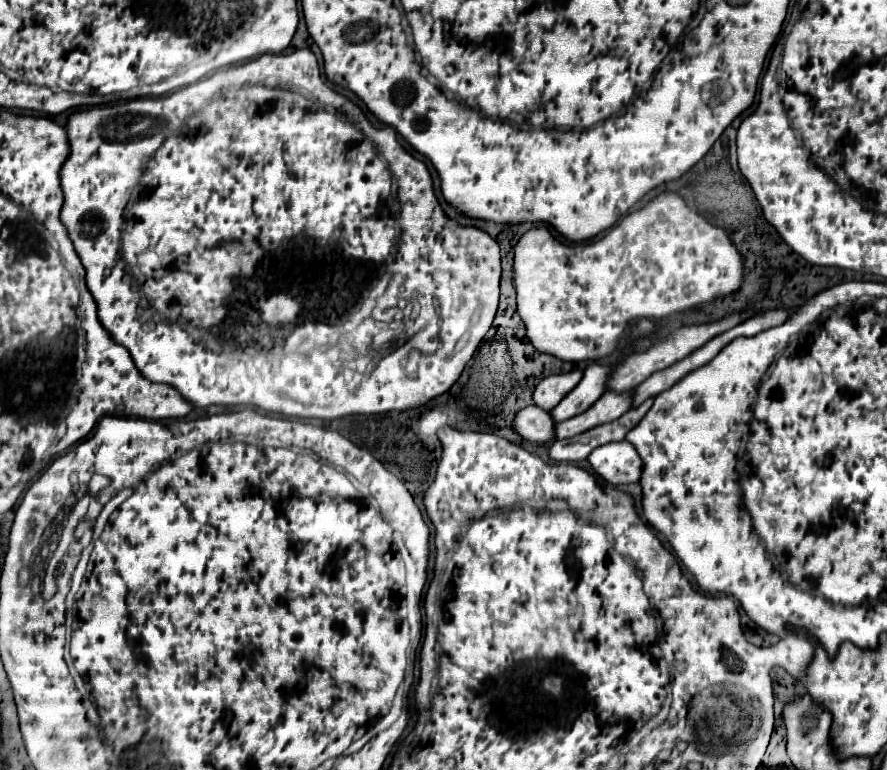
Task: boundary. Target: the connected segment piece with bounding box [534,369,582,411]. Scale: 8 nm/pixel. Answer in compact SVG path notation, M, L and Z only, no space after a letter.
M574 369L570 373L560 373L560 375L548 375L544 377L534 391L534 403L542 407L544 411L552 411L564 395L568 395L578 381L582 379L582 371Z

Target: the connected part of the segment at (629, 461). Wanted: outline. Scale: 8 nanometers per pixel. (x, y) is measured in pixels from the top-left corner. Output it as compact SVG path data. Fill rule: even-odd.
M628 441L598 447L590 453L588 461L592 469L612 485L628 485L640 481L642 461L638 451Z

